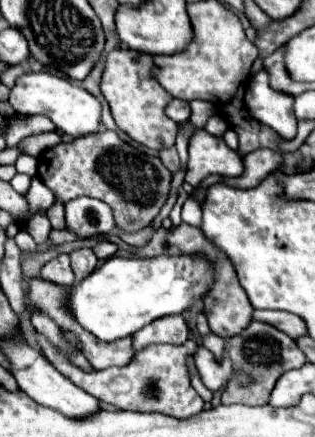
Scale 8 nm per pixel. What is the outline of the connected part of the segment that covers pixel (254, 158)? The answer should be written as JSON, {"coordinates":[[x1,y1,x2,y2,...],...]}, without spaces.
{"coordinates":[[257,149,245,157,245,173,239,177,223,177,223,183,237,189,257,187,271,171,279,169,281,155,271,149]]}

